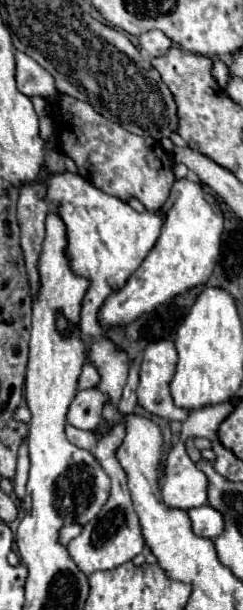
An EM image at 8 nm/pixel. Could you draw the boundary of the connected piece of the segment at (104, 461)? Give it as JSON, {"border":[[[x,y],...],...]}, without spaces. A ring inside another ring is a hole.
{"border":[[[119,423],[119,425],[107,429],[105,433],[99,435],[97,447],[95,447],[95,457],[101,463],[101,467],[105,469],[105,473],[111,477],[111,495],[109,495],[109,501],[103,505],[103,509],[97,513],[97,517],[85,525],[83,533],[67,545],[69,555],[73,557],[73,561],[77,563],[77,567],[85,575],[91,575],[95,571],[115,569],[115,567],[131,561],[145,547],[143,529],[141,529],[139,517],[133,509],[133,501],[131,501],[131,495],[127,489],[127,475],[125,475],[125,469],[121,467],[121,463],[117,461],[117,455],[115,455],[117,449],[121,447],[123,437],[125,437],[125,425],[123,423]]]}

